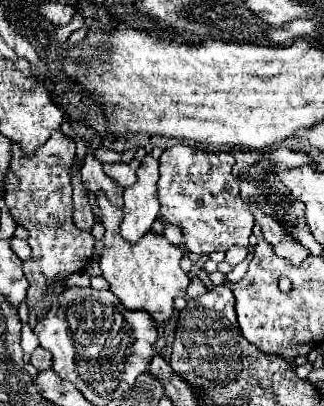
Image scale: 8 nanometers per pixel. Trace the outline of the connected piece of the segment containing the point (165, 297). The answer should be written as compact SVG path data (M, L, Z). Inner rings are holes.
M97 196L97 204L103 212L103 228L105 228L105 236L103 236L103 254L99 260L101 266L101 274L103 278L109 282L109 290L121 300L121 304L127 310L143 310L151 316L153 324L167 324L173 318L173 302L179 296L185 296L185 288L189 284L187 274L181 270L179 260L183 256L183 252L169 244L161 234L153 234L147 232L137 244L127 244L121 236L119 236L119 222L123 212L113 206L107 196Z

